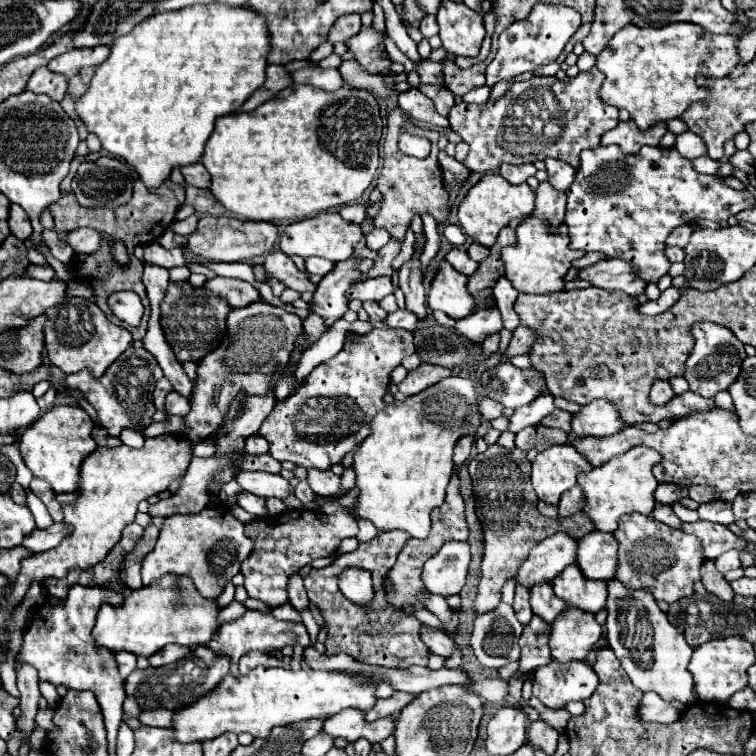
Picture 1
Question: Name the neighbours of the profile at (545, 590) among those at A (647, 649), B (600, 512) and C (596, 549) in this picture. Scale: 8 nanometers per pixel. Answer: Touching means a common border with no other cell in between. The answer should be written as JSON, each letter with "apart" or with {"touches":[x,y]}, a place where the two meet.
{"A":"apart","B":"apart","C":"apart"}

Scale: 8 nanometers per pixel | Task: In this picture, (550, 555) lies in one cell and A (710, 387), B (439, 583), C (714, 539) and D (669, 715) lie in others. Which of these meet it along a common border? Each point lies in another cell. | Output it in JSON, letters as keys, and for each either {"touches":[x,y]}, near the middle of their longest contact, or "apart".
{"A":"apart","B":"apart","C":"apart","D":"apart"}

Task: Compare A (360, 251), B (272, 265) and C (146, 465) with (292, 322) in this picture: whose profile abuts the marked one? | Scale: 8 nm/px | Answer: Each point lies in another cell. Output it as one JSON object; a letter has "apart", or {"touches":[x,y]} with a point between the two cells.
{"A":"apart","B":"apart","C":{"touches":[187,438]}}

